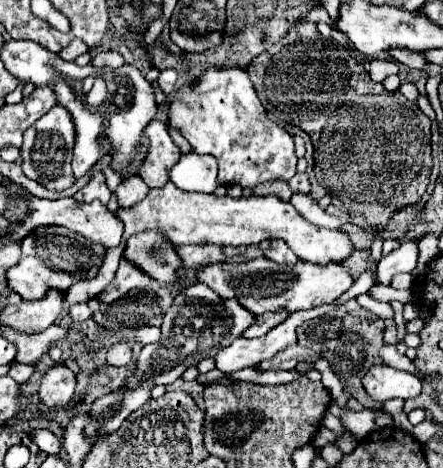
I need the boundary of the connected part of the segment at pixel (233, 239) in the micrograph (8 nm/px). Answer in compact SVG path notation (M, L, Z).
M171 185L151 189L143 201L133 205L131 209L119 209L117 217L123 221L124 232L121 243L110 249L106 255L97 276L94 279L83 279L73 284L66 292L62 313L54 322L60 325L64 317L69 315L73 304L90 301L97 293L103 291L113 280L123 256L127 239L143 229L161 229L175 245L199 245L199 243L215 243L215 245L259 245L269 239L283 239L293 253L307 263L329 265L343 263L355 249L349 235L341 229L325 229L309 223L291 203L281 201L277 195L257 197L217 197L205 193L187 193Z

